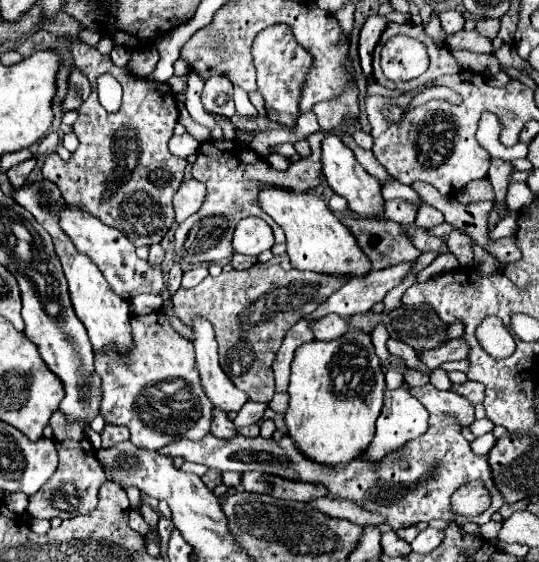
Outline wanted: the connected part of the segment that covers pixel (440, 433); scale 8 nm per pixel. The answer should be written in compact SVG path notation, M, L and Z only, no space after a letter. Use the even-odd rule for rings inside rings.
M431 384L410 389L410 392L429 412L429 430L419 436L417 440L417 458L413 456L407 460L407 448L399 448L397 452L391 452L383 456L379 462L369 462L365 454L351 458L347 464L333 464L325 466L315 460L307 460L307 456L295 446L295 442L289 436L283 436L279 442L275 440L265 440L261 436L257 438L247 438L247 436L233 436L233 438L215 438L207 434L199 442L189 442L189 440L179 440L179 444L167 444L167 448L161 448L159 452L169 454L169 456L183 456L185 460L205 464L209 468L217 468L221 472L225 470L235 470L235 472L247 472L247 470L259 470L259 472L269 472L279 478L295 480L295 482L309 482L315 486L321 486L327 490L327 498L345 498L361 506L363 510L377 512L385 518L385 524L389 524L393 530L417 524L421 520L429 522L431 518L439 520L455 520L457 524L465 522L475 522L475 524L485 524L491 520L491 514L497 512L503 504L505 498L497 490L493 476L491 476L491 466L489 458L477 456L469 442L459 434L459 426L469 426L475 420L475 410L473 404L465 398L459 396L457 392L443 392L433 388ZM471 480L483 480L485 486L491 490L493 502L491 506L481 514L481 516L453 516L451 514L451 504L449 498L451 494L471 482Z

